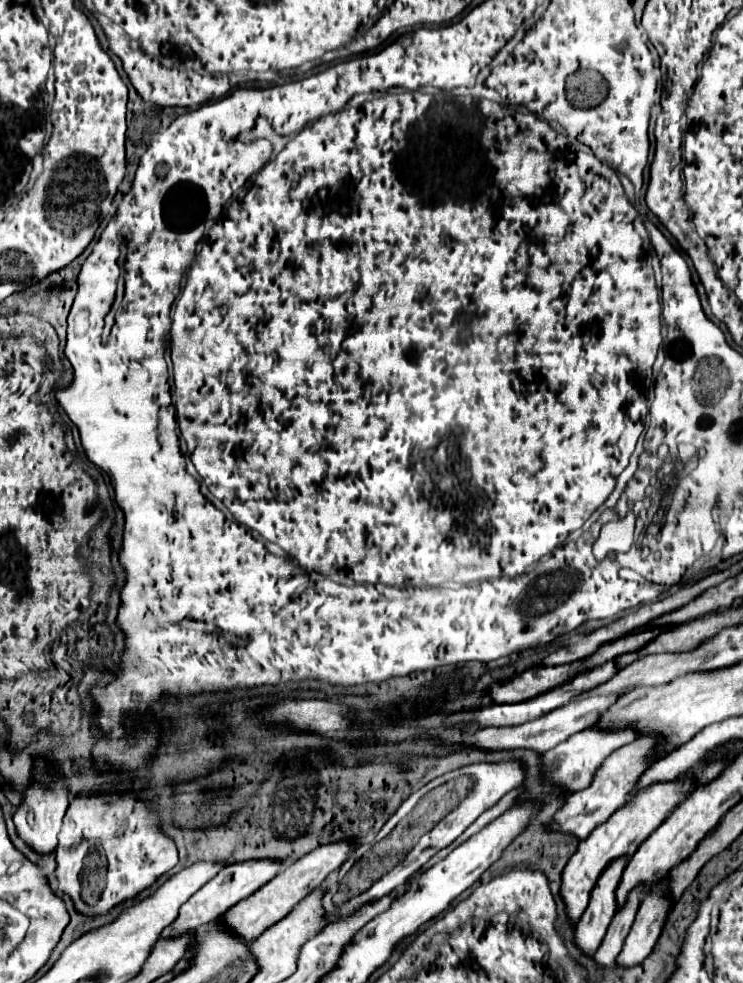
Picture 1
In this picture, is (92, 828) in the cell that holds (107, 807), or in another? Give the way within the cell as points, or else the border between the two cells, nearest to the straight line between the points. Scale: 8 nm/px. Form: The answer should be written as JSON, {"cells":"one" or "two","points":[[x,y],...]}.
{"cells":"one","points":[[94,819]]}

